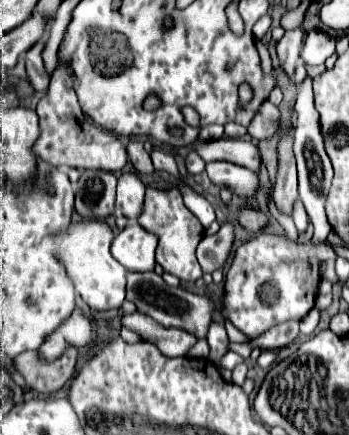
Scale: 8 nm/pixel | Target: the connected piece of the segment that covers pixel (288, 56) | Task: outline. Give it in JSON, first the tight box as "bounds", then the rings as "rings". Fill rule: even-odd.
{"bounds":[276,27,304,75],"rings":[[[300,27],[296,29],[288,29],[284,33],[284,37],[278,41],[276,45],[276,51],[278,51],[278,57],[280,57],[280,67],[292,75],[294,73],[294,67],[296,67],[296,61],[300,57],[300,47],[302,47],[302,37],[304,37],[304,31]]]}

